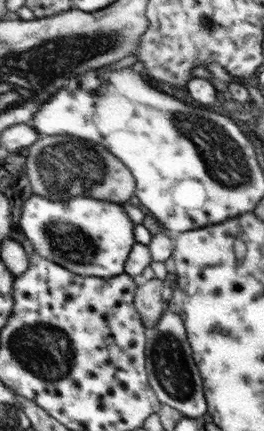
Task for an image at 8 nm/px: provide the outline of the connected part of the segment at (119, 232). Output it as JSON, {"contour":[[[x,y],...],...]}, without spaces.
{"contour":[[[32,193],[22,205],[20,228],[33,250],[78,277],[110,279],[121,275],[135,238],[132,237],[132,223],[122,207],[80,196],[66,201],[48,199]]]}

